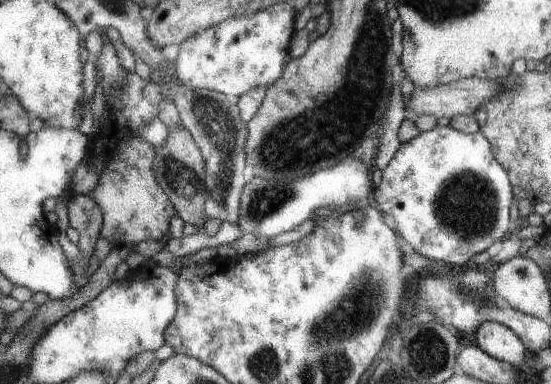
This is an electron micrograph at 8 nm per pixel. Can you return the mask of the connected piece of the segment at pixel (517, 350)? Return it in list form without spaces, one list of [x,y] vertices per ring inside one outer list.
[[[483,321],[474,332],[471,342],[493,358],[515,367],[521,365],[526,349],[514,331],[493,321]]]

